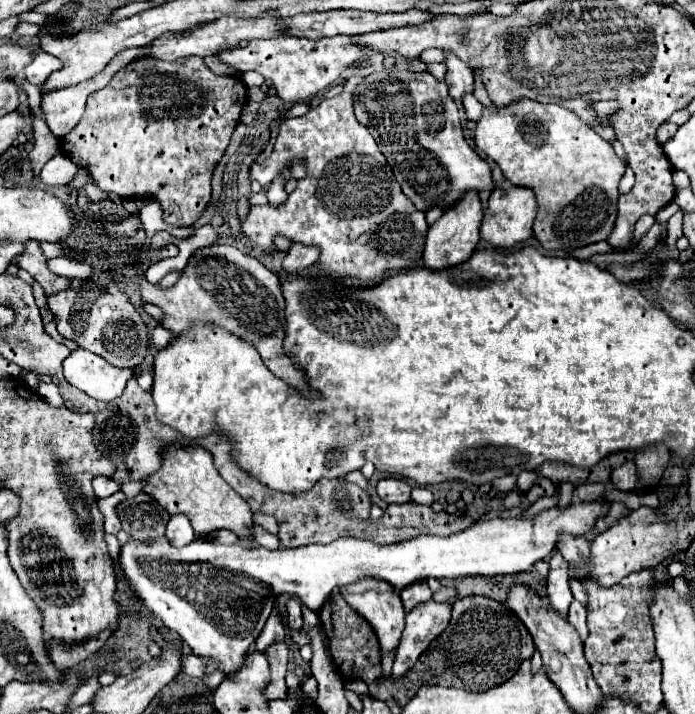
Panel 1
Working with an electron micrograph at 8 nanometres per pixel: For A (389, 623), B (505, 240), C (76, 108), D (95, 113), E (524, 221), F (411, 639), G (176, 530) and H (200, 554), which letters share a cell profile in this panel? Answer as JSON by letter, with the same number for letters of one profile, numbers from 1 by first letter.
{"A":1,"B":2,"C":3,"D":4,"E":2,"F":5,"G":6,"H":7}

